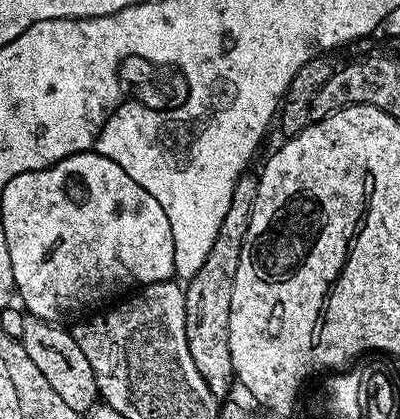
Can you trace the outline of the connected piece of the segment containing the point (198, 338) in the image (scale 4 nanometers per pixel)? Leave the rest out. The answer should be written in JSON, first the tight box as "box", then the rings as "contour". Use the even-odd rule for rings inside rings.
{"box":[185,172,259,400],"contour":[[[244,172],[237,180],[233,200],[229,200],[229,212],[225,212],[225,220],[221,220],[221,228],[217,228],[217,240],[213,240],[213,248],[209,248],[209,256],[205,256],[205,264],[201,264],[197,276],[190,278],[185,286],[185,336],[189,340],[189,356],[193,356],[201,380],[209,384],[209,392],[216,400],[226,399],[231,385],[234,387],[237,382],[233,356],[229,352],[229,308],[233,300],[233,280],[237,276],[237,264],[241,264],[241,248],[258,187],[259,179],[251,172]]]}

